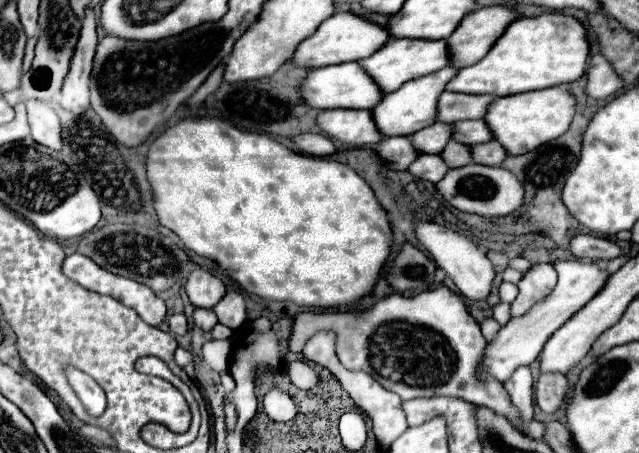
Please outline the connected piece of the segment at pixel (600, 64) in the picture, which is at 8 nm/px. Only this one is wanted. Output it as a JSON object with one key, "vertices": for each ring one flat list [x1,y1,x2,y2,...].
{"vertices":[[603,54,591,56,587,78,587,94,591,98,607,98,623,88,623,80,615,76,615,68,607,64,607,58]]}

